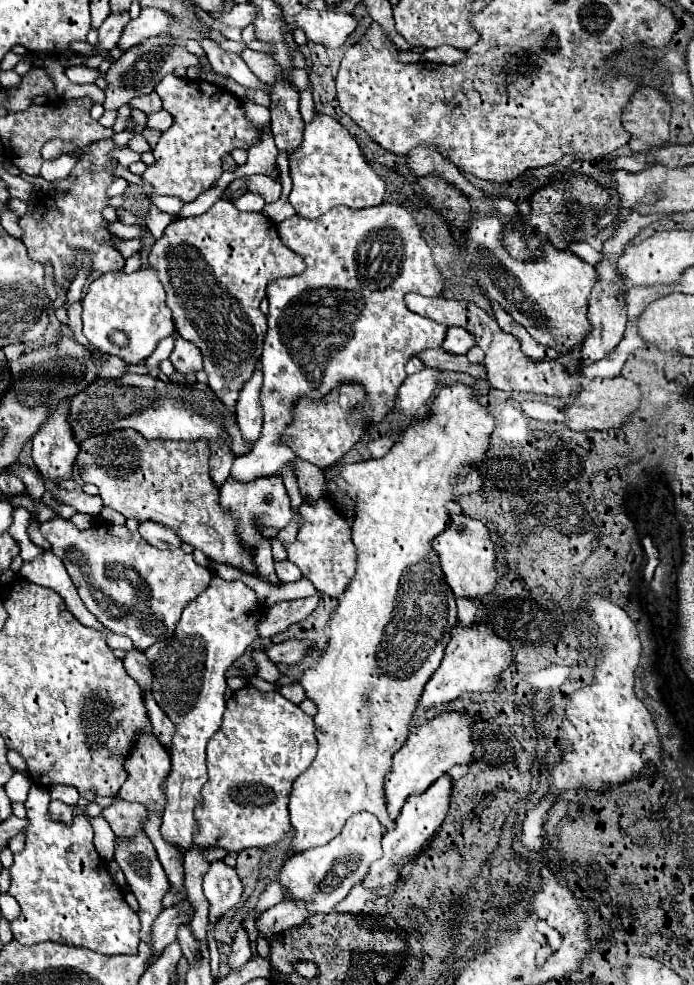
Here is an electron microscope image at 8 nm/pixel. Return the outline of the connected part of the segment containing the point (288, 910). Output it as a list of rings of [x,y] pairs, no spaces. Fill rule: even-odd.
[[[283,900],[277,906],[263,912],[263,916],[257,920],[257,930],[267,938],[271,938],[277,932],[289,930],[293,926],[301,926],[307,920],[309,920],[309,912],[305,910],[305,906],[301,906],[301,902],[295,904]]]

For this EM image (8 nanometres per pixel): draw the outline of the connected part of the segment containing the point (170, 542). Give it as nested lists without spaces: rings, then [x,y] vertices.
[[[143,522],[139,524],[139,534],[143,540],[147,540],[151,546],[159,550],[175,550],[181,548],[181,540],[177,534],[167,530],[167,526],[153,524],[153,522]]]

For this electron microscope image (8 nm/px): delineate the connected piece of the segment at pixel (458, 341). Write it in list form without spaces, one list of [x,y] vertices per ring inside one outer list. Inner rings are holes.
[[[459,326],[457,328],[449,328],[447,336],[443,340],[443,348],[447,352],[453,352],[453,354],[467,354],[475,344],[477,342],[475,342],[473,334],[469,334],[467,330],[461,330]]]

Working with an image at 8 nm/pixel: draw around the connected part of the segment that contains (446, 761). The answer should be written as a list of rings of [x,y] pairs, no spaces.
[[[443,712],[415,728],[407,744],[395,752],[393,770],[385,778],[387,810],[393,820],[399,816],[401,806],[405,804],[411,792],[423,794],[441,774],[447,774],[455,764],[471,764],[473,760],[471,728],[473,722],[469,722],[469,716],[461,712]]]

